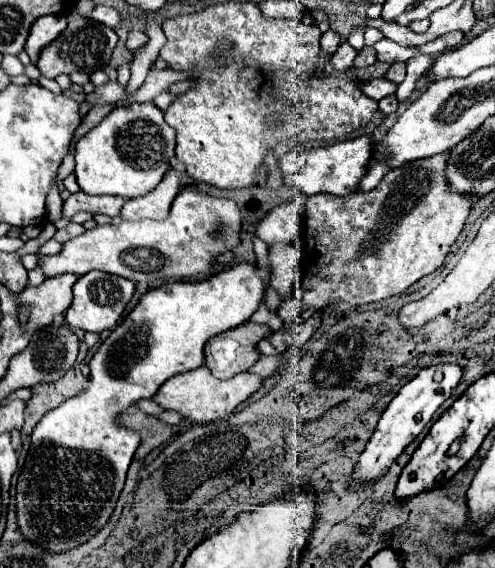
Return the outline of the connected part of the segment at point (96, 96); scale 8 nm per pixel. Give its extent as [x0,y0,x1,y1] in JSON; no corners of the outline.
[87,80,125,106]

